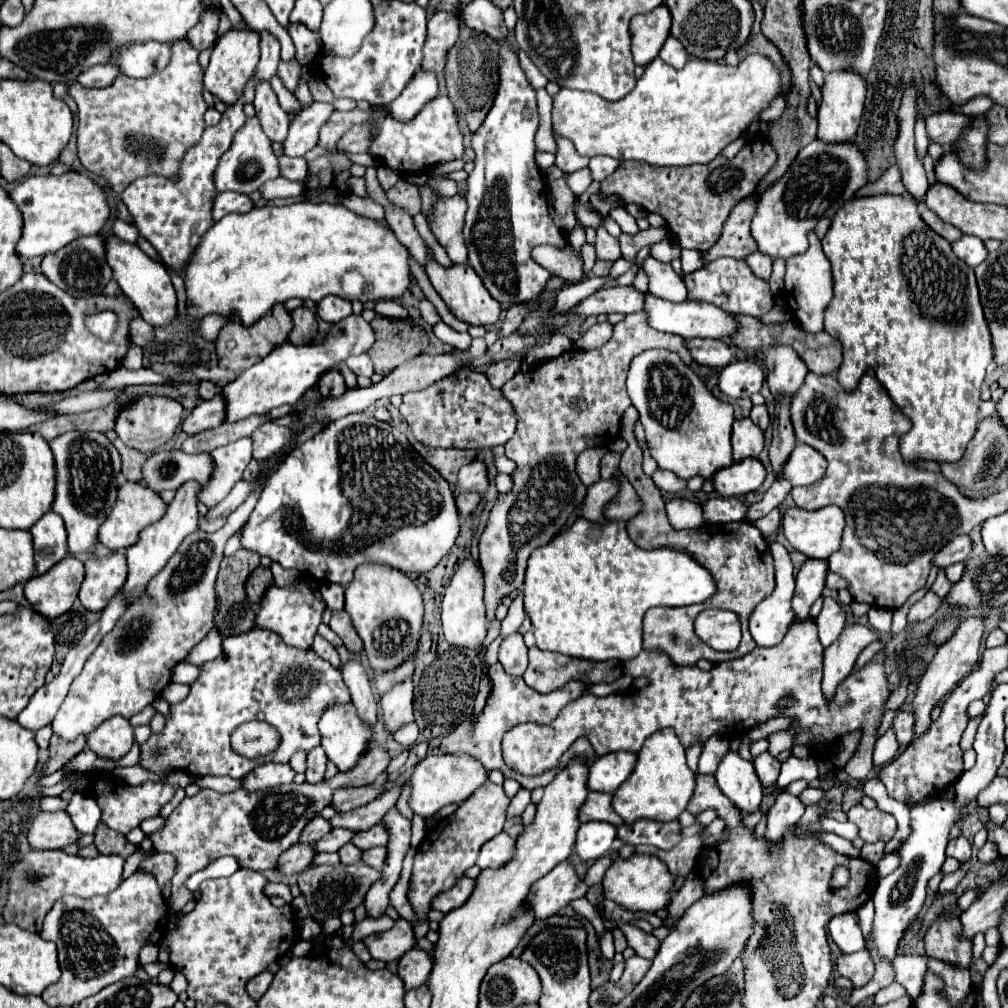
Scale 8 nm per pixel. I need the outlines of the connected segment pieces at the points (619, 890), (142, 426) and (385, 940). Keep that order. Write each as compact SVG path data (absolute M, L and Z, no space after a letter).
M634 854L626 860L618 858L606 870L606 880L602 882L604 900L612 900L612 902L620 904L624 910L630 910L630 912L656 914L658 910L668 908L670 898L672 898L672 890L674 890L674 880L676 880L676 876L656 856Z
M144 396L144 398L136 398L132 400L128 406L122 408L122 412L118 414L116 420L116 434L120 436L120 440L142 452L142 454L152 454L158 446L162 446L164 442L170 442L182 422L182 404L170 398L162 398L162 396Z
M400 918L400 920L396 920L396 924L390 930L370 934L362 942L366 944L366 948L374 960L394 962L404 952L408 952L408 948L414 946L414 932L412 932L412 926L408 924L408 920Z

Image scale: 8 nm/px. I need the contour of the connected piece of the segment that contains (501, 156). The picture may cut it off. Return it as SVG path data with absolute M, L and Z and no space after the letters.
M508 42L500 44L500 86L492 110L488 112L482 126L472 136L472 148L476 150L474 170L468 176L468 212L464 236L468 244L468 264L482 278L486 290L494 300L502 304L512 302L532 302L544 294L546 282L552 278L552 272L542 268L532 258L532 248L540 244L550 244L560 250L566 248L566 232L560 230L548 210L548 190L540 174L540 168L534 162L534 134L538 130L538 110L536 110L536 92L528 86L524 72L520 70L518 56Z

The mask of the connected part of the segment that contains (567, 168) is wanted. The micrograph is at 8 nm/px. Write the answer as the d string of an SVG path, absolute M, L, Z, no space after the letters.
M558 136L556 138L556 146L558 146L558 150L556 150L556 166L562 172L572 174L572 172L588 166L590 158L584 158L584 156L576 154L576 150L574 150L574 146L572 146L572 142L568 138L560 138Z

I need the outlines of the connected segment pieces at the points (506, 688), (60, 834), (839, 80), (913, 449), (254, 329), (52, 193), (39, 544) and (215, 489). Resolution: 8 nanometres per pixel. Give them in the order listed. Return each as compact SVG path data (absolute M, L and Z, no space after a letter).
M498 662L490 666L488 674L490 674L490 678L492 678L492 682L494 682L494 690L492 690L492 694L488 696L484 710L482 710L478 716L470 716L468 720L464 720L452 734L444 736L442 742L440 742L440 752L444 752L444 754L470 754L470 756L478 758L480 762L484 762L484 766L486 766L488 770L494 770L494 768L500 770L506 778L514 778L514 780L516 780L522 788L526 788L526 790L534 790L538 788L538 786L550 784L550 782L556 778L556 774L560 772L560 768L568 766L570 760L574 760L574 758L582 758L586 764L594 762L594 758L596 758L594 748L590 746L590 742L588 742L586 738L580 738L580 740L564 754L564 758L560 760L560 766L558 766L556 770L550 770L548 774L542 774L542 776L536 777L512 774L512 770L508 770L508 766L504 766L502 752L500 752L502 732L508 732L510 728L514 728L514 726L518 726L518 724L526 724L526 722L534 722L534 724L540 724L540 726L552 724L552 722L558 718L560 710L562 710L566 704L578 700L578 698L582 696L582 692L588 692L588 686L586 686L584 682L570 680L568 684L556 688L554 692L540 694L540 692L536 692L534 688L528 688L522 676L510 676L510 674L506 674L504 668L502 668Z
M40 812L32 822L28 842L36 850L54 850L74 844L78 836L68 812Z
M828 74L824 76L822 86L822 102L818 108L818 140L828 144L850 142L856 136L862 106L866 98L866 82L864 78L856 78L856 74Z
M864 196L864 198L852 198L848 200L834 216L830 230L826 232L826 236L822 238L822 248L826 258L832 264L832 278L834 278L834 298L826 310L824 316L824 330L832 336L838 338L842 348L844 348L844 362L838 370L838 382L844 388L844 392L852 392L860 378L866 374L866 370L874 370L878 382L888 390L892 402L900 408L900 412L912 422L912 428L908 434L902 436L902 458L904 462L918 466L918 462L958 462L964 452L968 442L972 440L972 436L976 434L976 426L978 426L978 408L980 408L980 386L986 378L986 370L992 366L994 362L994 346L992 346L992 336L988 330L988 322L984 318L984 310L980 304L980 296L978 296L978 285L974 278L974 270L970 266L966 266L960 258L954 256L948 240L944 240L942 236L938 236L932 228L928 228L918 210L916 210L918 202L912 202L912 198L908 196Z
M276 304L260 322L254 326L244 326L240 320L228 320L228 324L220 330L216 340L216 354L220 360L220 366L226 370L246 370L260 362L276 344L284 342L288 338L288 332L292 330L292 318L290 312L284 308L284 304Z
M68 172L62 176L30 176L10 194L24 216L22 238L16 246L16 252L24 260L58 252L76 238L98 234L110 220L106 190L80 172Z
M48 512L40 518L40 522L36 522L36 526L30 528L30 534L34 536L36 574L44 574L68 552L64 522L56 512Z
M240 438L232 444L216 448L212 456L216 462L216 476L212 476L210 486L202 488L200 492L200 502L204 502L208 508L216 506L242 478L244 468L252 460L252 440Z

